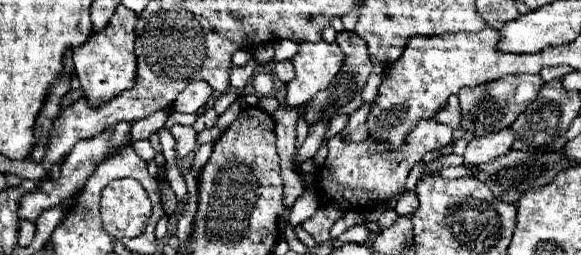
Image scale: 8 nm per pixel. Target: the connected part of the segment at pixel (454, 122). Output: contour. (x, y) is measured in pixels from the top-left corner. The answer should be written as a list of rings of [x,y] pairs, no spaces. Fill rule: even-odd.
[[[451,96],[449,98],[449,104],[435,116],[435,120],[441,122],[441,124],[447,124],[453,130],[461,126],[461,108],[459,108],[457,96]]]

